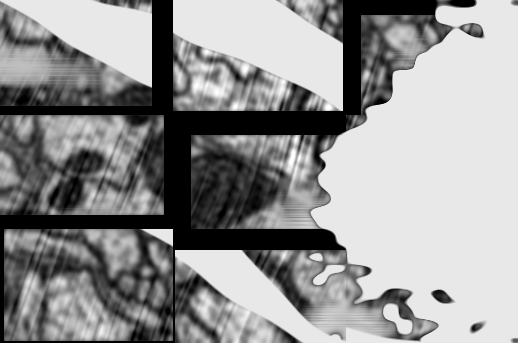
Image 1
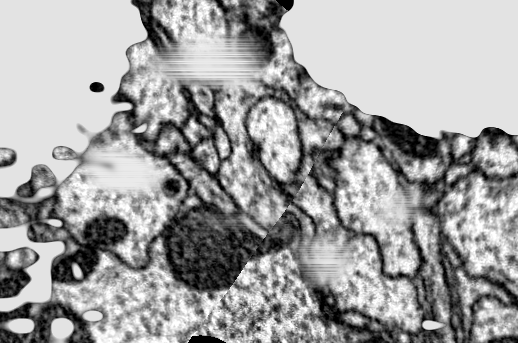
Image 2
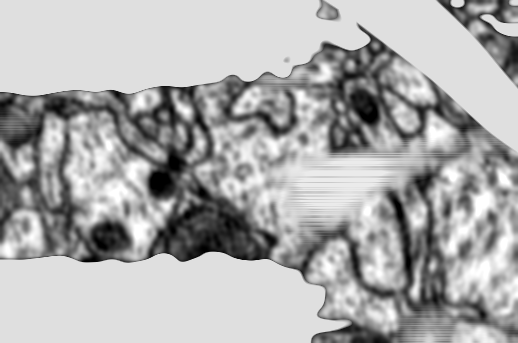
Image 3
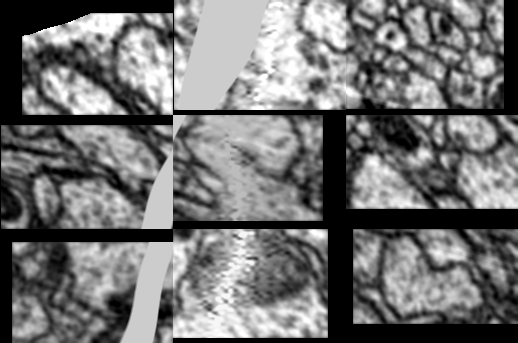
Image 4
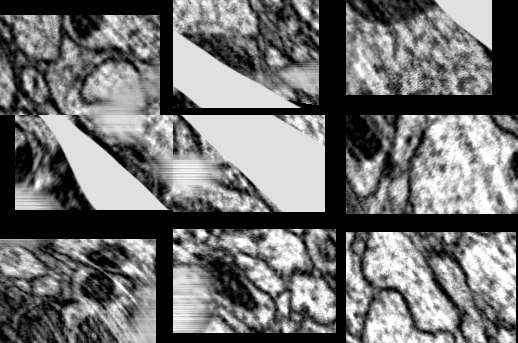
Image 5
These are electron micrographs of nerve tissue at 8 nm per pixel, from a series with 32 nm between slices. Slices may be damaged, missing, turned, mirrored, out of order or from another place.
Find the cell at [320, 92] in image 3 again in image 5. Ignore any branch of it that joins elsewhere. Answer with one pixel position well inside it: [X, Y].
[155, 122]

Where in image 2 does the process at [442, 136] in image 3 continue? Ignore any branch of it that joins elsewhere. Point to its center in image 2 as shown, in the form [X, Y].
[496, 156]

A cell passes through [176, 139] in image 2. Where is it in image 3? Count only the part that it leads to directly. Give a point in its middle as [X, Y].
[148, 126]

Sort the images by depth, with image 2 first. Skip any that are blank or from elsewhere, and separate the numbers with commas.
2, 4, 5, 1, 3

